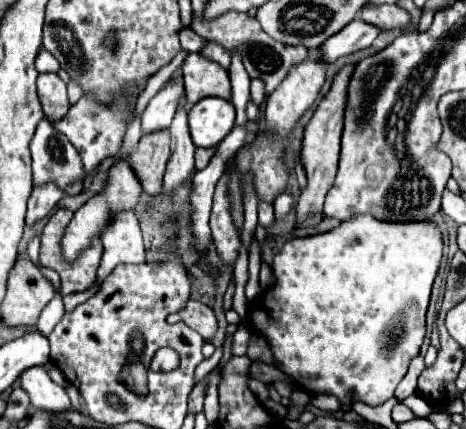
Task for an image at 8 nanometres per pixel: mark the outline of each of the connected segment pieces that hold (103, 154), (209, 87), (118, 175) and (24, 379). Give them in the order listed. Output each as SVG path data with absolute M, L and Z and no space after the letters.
M81 97L79 103L69 109L65 119L59 121L59 123L53 123L53 125L79 151L85 175L91 175L101 165L101 161L105 161L107 157L113 157L119 151L123 135L127 131L127 121L125 119L127 119L125 103L113 105L113 109L105 109L105 105L97 103L93 97Z
M189 53L181 65L187 103L193 105L205 97L231 99L229 73L199 53Z
M129 161L115 163L111 167L111 179L107 181L105 191L95 195L93 199L89 199L81 209L77 209L71 223L67 225L63 241L61 241L65 259L69 259L69 261L77 259L77 255L81 255L81 251L85 251L89 247L91 239L101 235L101 229L109 223L111 215L117 213L117 211L123 211L123 209L133 209L137 205L139 195L141 195L141 185L137 185L137 179L133 177L133 169L129 169Z
M33 367L25 371L25 375L21 375L21 387L25 387L25 391L29 393L31 405L41 411L49 413L71 411L67 391L57 383L53 383L43 367Z

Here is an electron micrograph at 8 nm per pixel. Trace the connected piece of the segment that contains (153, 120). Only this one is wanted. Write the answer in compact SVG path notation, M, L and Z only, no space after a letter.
M181 77L171 79L147 105L147 109L141 115L141 127L143 133L155 133L161 129L167 129L173 121L173 113L177 109L177 101L183 95Z

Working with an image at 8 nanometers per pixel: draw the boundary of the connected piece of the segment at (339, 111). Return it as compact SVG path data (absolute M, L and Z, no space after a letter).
M345 65L333 79L333 85L329 93L323 97L319 107L315 109L311 121L305 125L303 133L303 145L301 145L301 159L307 171L307 187L301 191L301 199L297 205L297 221L303 221L311 215L323 213L323 203L327 191L333 187L337 163L339 163L339 147L341 147L341 133L343 133L343 119L345 119L345 107L347 107L347 91L349 81L355 71L355 65Z

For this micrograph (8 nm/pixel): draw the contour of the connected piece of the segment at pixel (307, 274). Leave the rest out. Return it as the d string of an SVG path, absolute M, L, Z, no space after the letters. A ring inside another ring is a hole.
M369 213L355 215L351 221L327 233L291 239L273 257L273 289L263 291L249 307L251 329L267 337L277 367L293 379L297 389L335 395L343 405L355 401L373 407L381 405L393 397L411 359L421 351L425 313L441 257L443 233L437 223L393 223L381 221ZM407 267L413 267L413 275Z

